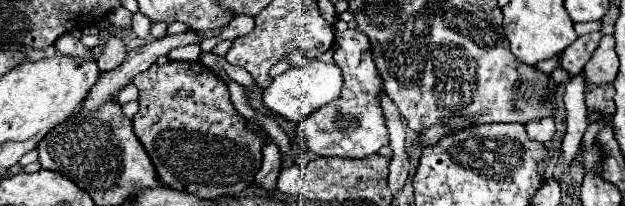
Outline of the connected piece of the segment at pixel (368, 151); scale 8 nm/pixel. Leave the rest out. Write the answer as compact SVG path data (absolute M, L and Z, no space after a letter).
M356 29L344 31L344 35L336 41L334 61L344 75L342 95L336 101L332 101L332 105L324 105L324 109L318 109L316 113L312 113L300 125L302 127L300 137L312 153L322 157L362 159L362 157L374 155L378 153L380 147L388 145L388 129L378 103L378 93L382 85L370 53L368 37Z

